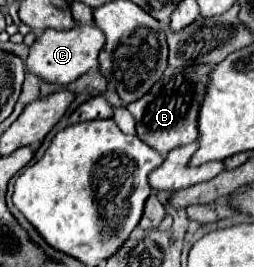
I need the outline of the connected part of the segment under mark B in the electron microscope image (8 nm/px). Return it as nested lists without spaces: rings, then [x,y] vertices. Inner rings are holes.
[[[188,65],[176,69],[168,67],[162,73],[162,79],[154,83],[150,93],[128,105],[128,111],[136,119],[138,137],[156,149],[162,157],[166,157],[172,149],[194,143],[198,139],[198,109],[206,97],[212,69],[214,65]]]

